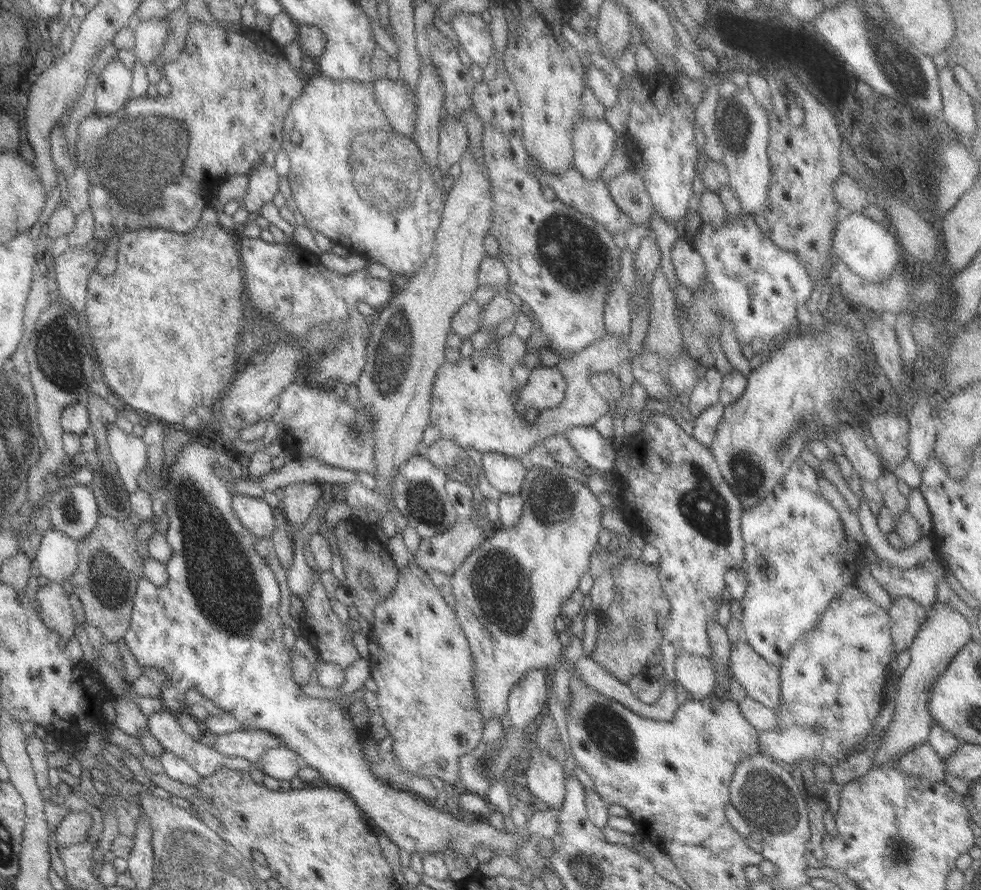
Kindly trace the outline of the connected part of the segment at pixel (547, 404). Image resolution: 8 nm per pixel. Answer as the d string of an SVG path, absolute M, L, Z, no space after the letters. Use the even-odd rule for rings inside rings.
M536 367L529 372L529 378L518 392L515 414L520 417L524 411L532 407L539 412L555 408L563 399L566 387L561 374L554 367Z

